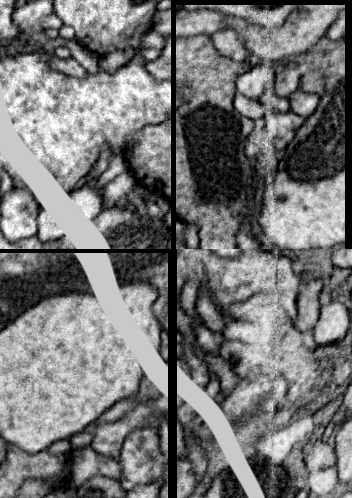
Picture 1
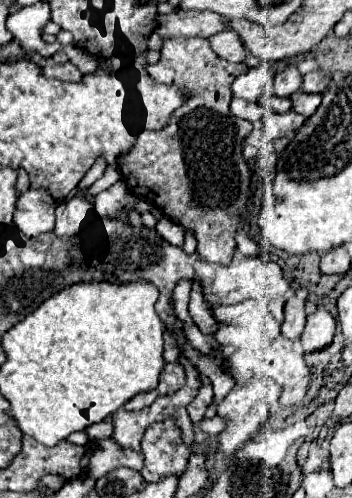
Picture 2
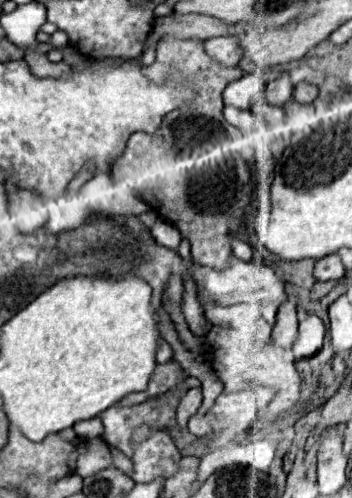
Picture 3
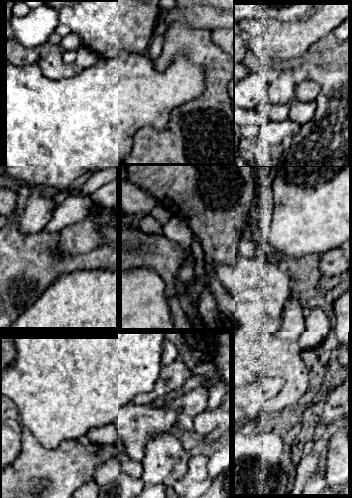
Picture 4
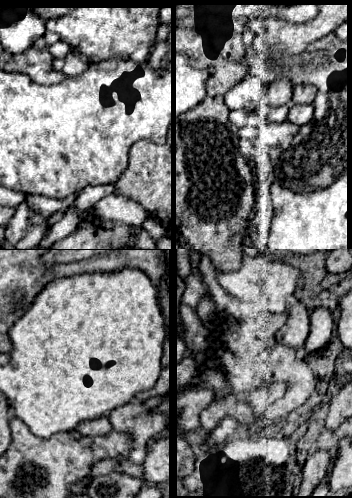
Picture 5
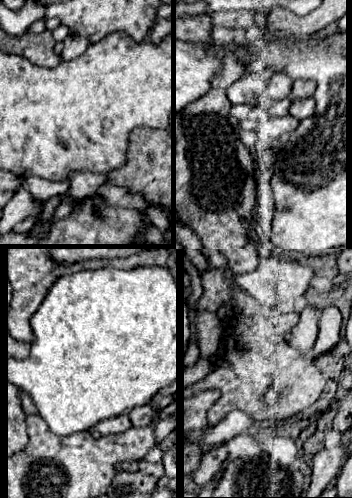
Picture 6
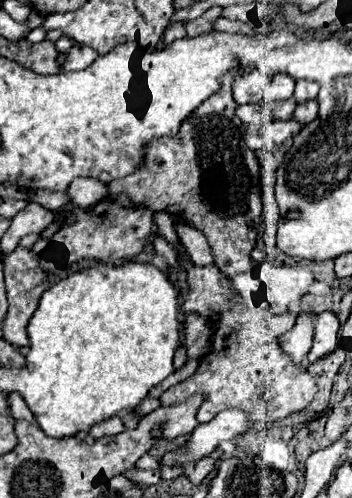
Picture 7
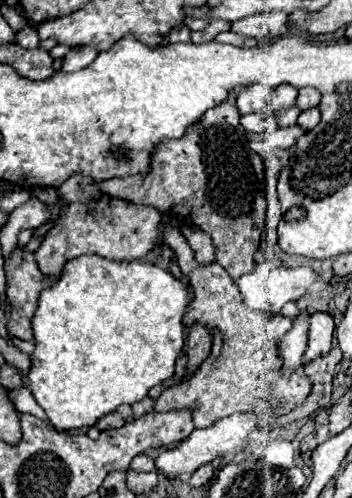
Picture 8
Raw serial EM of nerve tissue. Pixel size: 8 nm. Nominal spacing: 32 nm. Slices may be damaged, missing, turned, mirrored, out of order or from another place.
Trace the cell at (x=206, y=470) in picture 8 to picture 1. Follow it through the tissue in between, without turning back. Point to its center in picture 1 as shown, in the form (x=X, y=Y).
(x=183, y=488)

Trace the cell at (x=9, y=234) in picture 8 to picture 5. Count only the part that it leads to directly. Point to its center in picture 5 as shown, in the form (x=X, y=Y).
(x=15, y=231)

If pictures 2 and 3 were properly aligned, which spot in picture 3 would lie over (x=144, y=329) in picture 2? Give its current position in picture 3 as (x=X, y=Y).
(x=135, y=329)

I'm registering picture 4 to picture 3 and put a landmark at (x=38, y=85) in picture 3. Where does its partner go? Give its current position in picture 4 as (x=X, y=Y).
(x=52, y=87)

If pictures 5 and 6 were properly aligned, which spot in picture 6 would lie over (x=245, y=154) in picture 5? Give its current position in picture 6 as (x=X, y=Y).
(x=246, y=145)

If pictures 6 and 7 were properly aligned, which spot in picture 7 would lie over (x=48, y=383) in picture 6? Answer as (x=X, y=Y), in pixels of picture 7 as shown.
(x=39, y=389)

